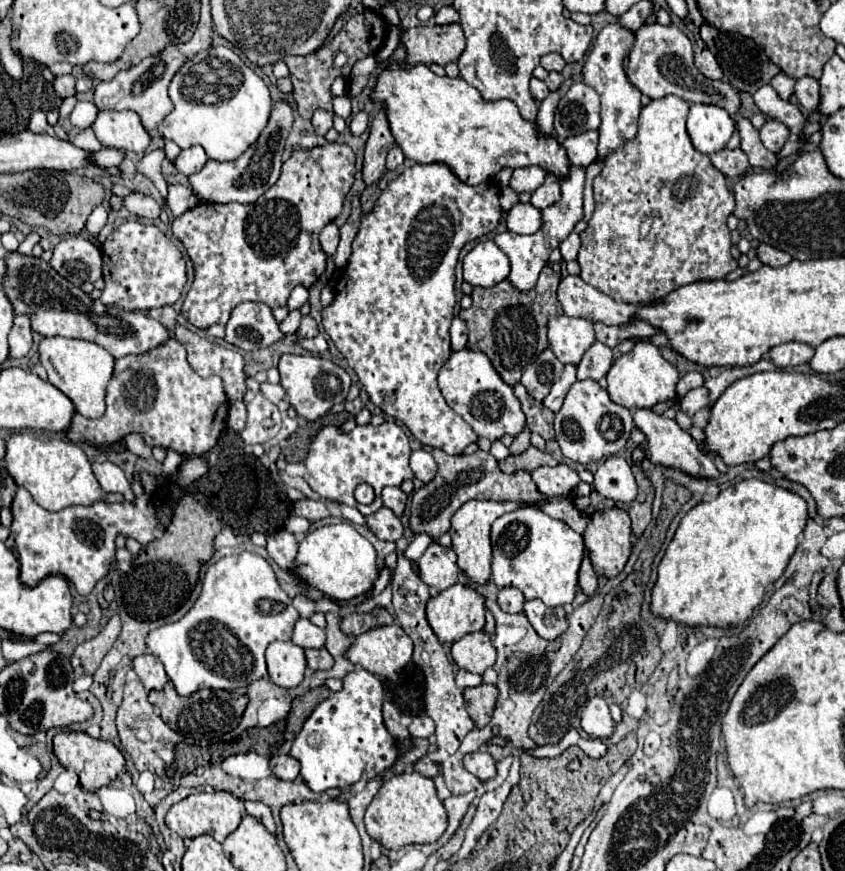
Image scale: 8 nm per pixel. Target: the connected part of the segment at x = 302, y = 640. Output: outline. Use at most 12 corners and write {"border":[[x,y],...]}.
{"border":[[300,618],[292,642],[300,648],[322,648],[326,632]]}

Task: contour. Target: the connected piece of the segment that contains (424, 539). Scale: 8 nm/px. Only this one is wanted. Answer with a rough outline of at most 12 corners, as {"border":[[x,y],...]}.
{"border":[[426,532],[408,544],[404,550],[410,562],[416,562],[430,544]]}

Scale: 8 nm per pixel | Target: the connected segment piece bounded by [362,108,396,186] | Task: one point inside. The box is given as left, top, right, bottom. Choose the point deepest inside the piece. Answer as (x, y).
(380, 140)

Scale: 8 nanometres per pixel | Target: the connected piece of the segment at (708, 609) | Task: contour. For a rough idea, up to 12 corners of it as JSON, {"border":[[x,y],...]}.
{"border":[[740,480],[682,518],[652,612],[736,626],[784,574],[802,496]]}

